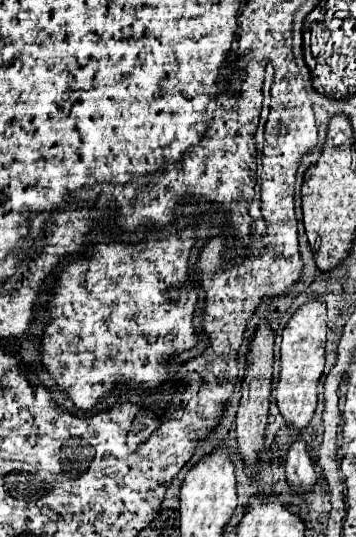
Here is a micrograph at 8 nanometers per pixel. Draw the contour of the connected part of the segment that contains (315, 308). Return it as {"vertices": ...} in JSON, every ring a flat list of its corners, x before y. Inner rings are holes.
{"vertices":[[310,301,300,307,288,321,282,335,280,349,280,383,276,387,276,401,284,421,294,429,306,429,316,411,316,387,324,369,326,345,326,309,322,301]]}

